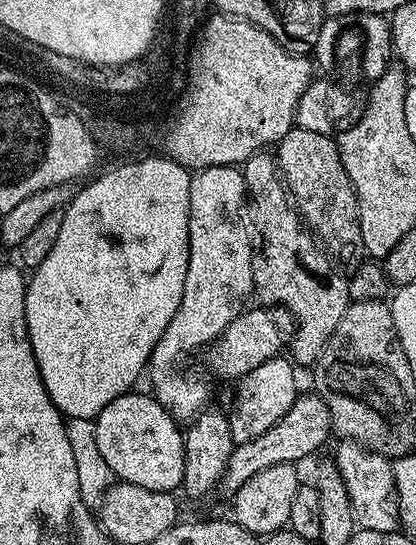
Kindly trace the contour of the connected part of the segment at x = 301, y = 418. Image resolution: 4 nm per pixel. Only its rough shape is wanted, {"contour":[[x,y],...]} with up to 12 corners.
{"contour":[[300,393],[257,440],[236,445],[221,490],[302,463],[332,437],[329,408]]}

